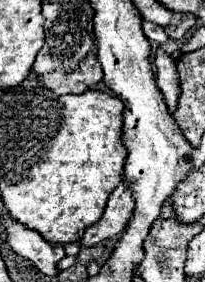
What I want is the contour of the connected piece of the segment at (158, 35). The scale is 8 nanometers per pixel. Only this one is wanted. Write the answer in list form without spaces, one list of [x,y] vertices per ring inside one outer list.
[[[143,21],[143,31],[145,31],[147,39],[151,39],[151,41],[155,41],[155,43],[167,43],[167,41],[169,41],[167,33],[163,31],[163,27],[159,27],[159,25],[155,25],[155,23]]]

